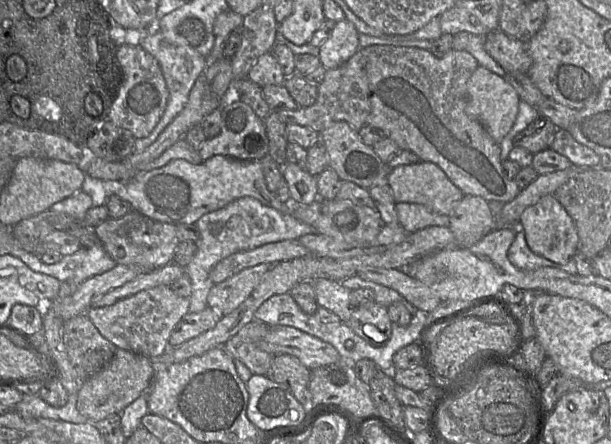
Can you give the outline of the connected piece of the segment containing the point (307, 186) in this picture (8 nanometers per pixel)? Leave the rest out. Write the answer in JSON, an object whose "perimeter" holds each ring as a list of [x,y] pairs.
{"perimeter":[[[285,163],[282,167],[292,200],[309,205],[318,198],[317,176],[293,163]]]}

